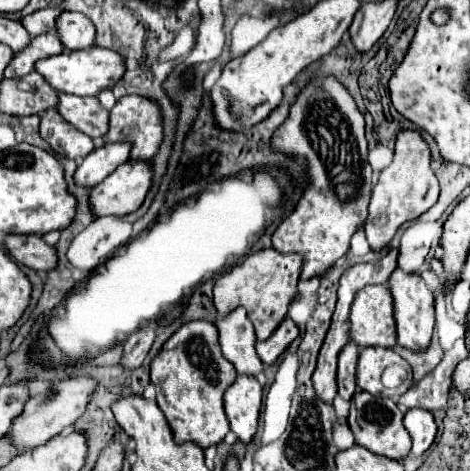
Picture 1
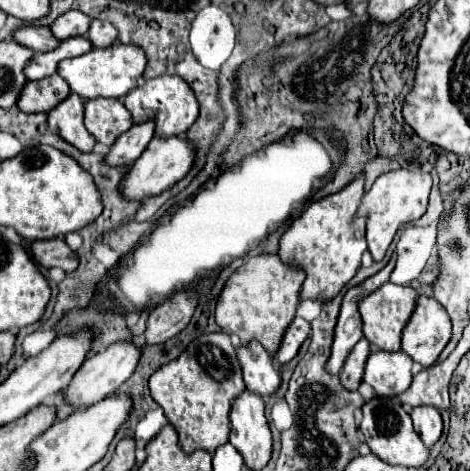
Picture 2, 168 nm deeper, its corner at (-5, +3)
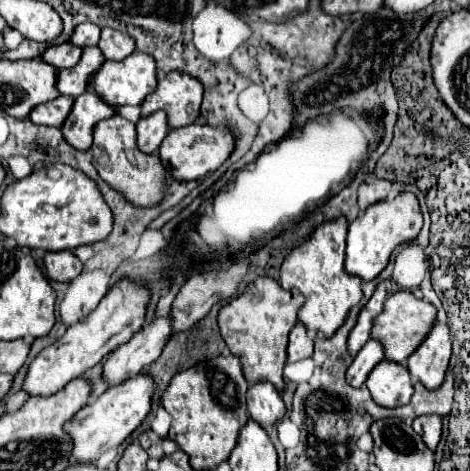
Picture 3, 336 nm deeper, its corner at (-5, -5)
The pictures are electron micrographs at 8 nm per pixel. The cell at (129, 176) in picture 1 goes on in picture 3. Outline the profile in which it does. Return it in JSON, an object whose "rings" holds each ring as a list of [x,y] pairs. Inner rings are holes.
{"rings":[[[189,124],[183,128],[171,128],[159,148],[161,160],[175,168],[175,180],[197,180],[215,172],[235,150],[235,134],[229,128],[213,128],[211,124]]]}

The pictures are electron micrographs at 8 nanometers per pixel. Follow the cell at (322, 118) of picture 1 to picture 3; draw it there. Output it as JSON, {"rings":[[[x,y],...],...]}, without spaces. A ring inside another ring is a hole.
{"rings":[[[337,218],[333,222],[321,224],[315,228],[311,238],[293,250],[283,266],[279,284],[285,290],[297,290],[305,296],[305,304],[299,310],[299,320],[305,324],[307,332],[323,334],[331,338],[345,322],[349,310],[361,300],[361,280],[357,276],[349,276],[343,268],[345,264],[345,234],[347,222],[345,218]]]}

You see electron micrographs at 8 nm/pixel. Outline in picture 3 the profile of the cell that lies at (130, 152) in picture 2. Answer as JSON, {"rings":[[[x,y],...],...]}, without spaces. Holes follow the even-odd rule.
{"rings":[[[153,112],[145,118],[141,118],[137,124],[137,144],[139,150],[143,150],[145,154],[155,154],[163,142],[163,138],[169,132],[169,124],[167,124],[167,114],[165,112]]]}

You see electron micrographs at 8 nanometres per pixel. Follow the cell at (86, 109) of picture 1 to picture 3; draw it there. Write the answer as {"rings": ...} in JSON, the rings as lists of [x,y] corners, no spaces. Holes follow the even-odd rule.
{"rings":[[[115,114],[107,120],[101,120],[95,126],[95,140],[91,146],[93,152],[93,166],[97,174],[117,192],[127,198],[137,208],[157,206],[167,192],[167,178],[169,172],[159,156],[155,156],[155,166],[151,166],[151,154],[145,154],[137,148],[135,140],[135,124],[127,122],[123,116]]]}

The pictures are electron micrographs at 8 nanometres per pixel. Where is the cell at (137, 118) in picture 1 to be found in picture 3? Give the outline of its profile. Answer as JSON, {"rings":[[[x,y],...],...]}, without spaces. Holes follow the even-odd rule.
{"rings":[[[169,72],[159,82],[157,90],[145,98],[141,108],[143,116],[155,110],[165,110],[169,126],[177,128],[193,124],[197,120],[201,98],[203,98],[203,84],[197,78],[185,72]]]}

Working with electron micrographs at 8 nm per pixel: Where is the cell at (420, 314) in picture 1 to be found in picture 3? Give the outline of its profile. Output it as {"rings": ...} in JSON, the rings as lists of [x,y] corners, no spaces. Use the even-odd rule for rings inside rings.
{"rings":[[[435,324],[427,340],[407,358],[407,368],[415,380],[419,380],[427,390],[437,390],[445,382],[451,368],[451,334],[443,324]]]}

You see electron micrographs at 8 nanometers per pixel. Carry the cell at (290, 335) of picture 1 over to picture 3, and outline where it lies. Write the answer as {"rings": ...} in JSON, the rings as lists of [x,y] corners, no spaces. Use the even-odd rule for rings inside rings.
{"rings":[[[297,322],[289,334],[289,346],[287,346],[287,362],[299,362],[303,358],[309,358],[313,354],[313,340],[309,338],[305,326]]]}

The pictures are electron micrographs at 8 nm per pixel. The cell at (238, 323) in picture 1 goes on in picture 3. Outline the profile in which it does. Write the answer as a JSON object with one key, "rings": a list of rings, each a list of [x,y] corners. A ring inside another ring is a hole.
{"rings":[[[257,382],[247,390],[247,410],[261,428],[273,426],[285,416],[281,394],[269,382]]]}

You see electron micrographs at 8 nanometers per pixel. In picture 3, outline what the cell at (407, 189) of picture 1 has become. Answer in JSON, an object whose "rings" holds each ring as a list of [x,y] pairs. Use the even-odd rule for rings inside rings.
{"rings":[[[401,192],[389,202],[381,200],[373,206],[369,206],[363,214],[357,216],[357,220],[353,220],[349,224],[347,254],[345,254],[347,256],[345,258],[347,274],[355,274],[365,282],[375,280],[377,274],[387,266],[391,252],[399,244],[415,240],[421,226],[423,226],[423,216],[419,210],[419,202],[417,202],[415,194],[411,194],[411,192]]]}

